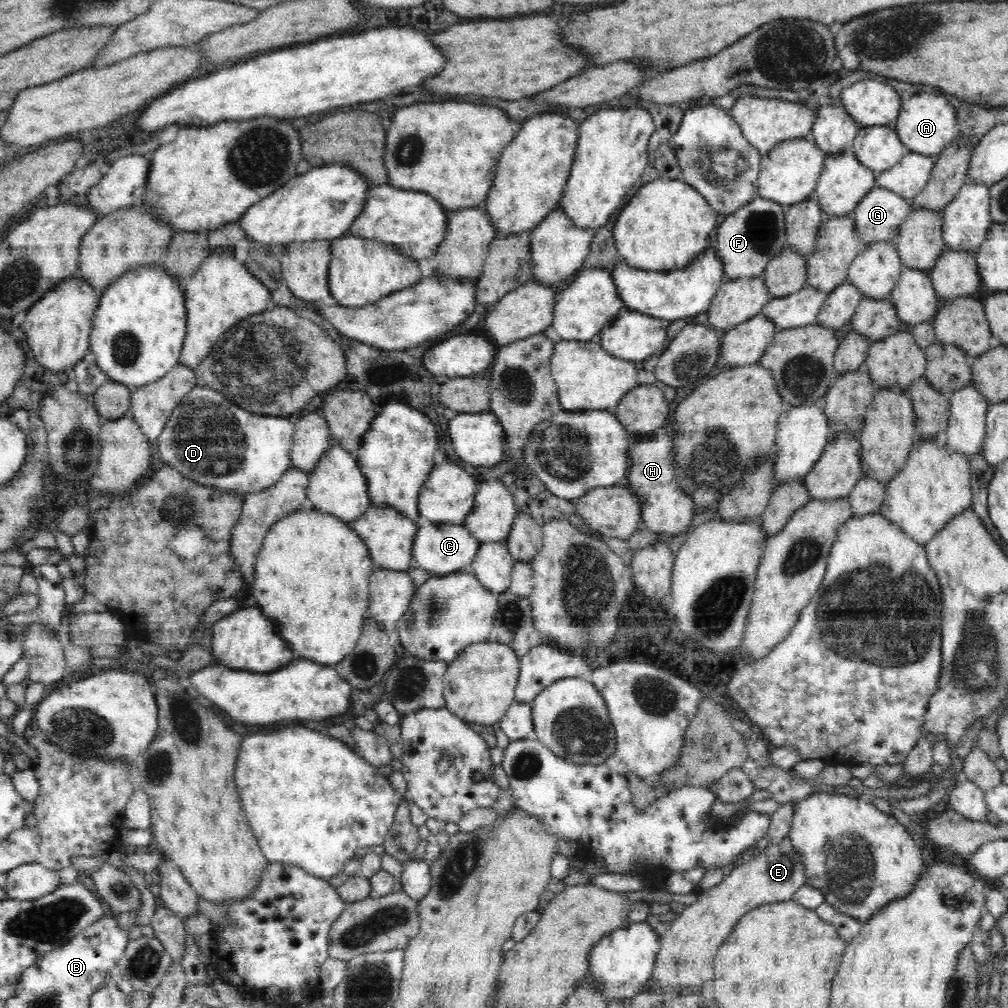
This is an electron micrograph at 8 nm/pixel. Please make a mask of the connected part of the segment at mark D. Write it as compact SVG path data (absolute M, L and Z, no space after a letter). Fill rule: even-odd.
M196 385L171 412L156 447L166 465L207 487L247 495L274 486L292 466L293 418L258 416L228 402L222 394Z

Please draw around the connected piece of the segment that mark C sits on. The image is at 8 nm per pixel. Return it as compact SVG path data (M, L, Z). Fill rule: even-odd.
M422 522L418 526L417 536L413 544L413 556L416 564L428 572L434 574L452 574L452 572L460 572L468 569L472 559L476 556L477 550L480 548L481 542L478 541L471 532L462 525L438 526L435 523Z

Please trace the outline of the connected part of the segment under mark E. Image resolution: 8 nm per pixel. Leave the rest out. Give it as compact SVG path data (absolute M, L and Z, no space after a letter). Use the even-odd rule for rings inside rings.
M789 837L777 843L769 843L758 855L754 855L738 868L733 869L718 886L702 891L696 902L688 905L681 915L670 923L670 929L660 936L660 950L656 954L652 978L647 983L646 990L664 993L668 997L700 995L702 985L715 977L713 960L718 947L728 938L738 920L753 908L792 900L792 896L806 885L807 880L802 853L796 851Z

